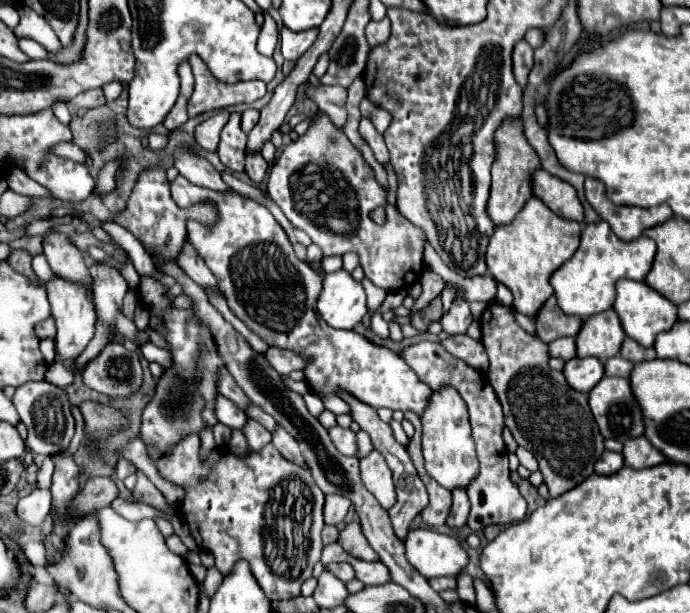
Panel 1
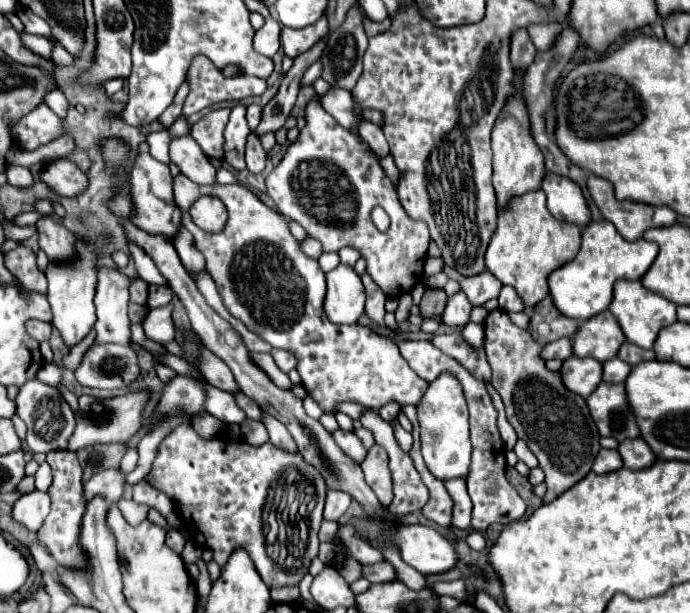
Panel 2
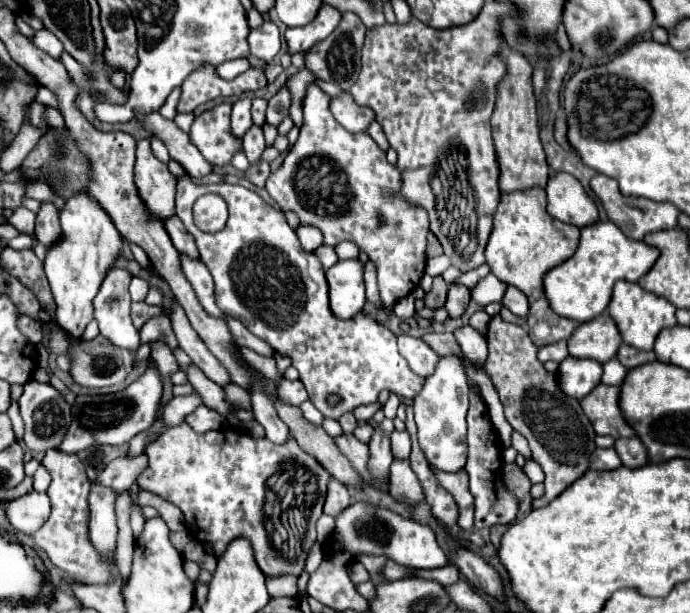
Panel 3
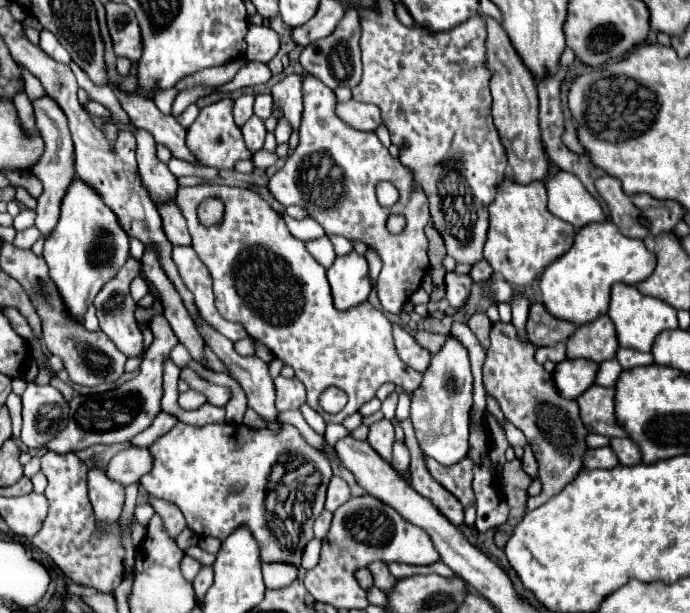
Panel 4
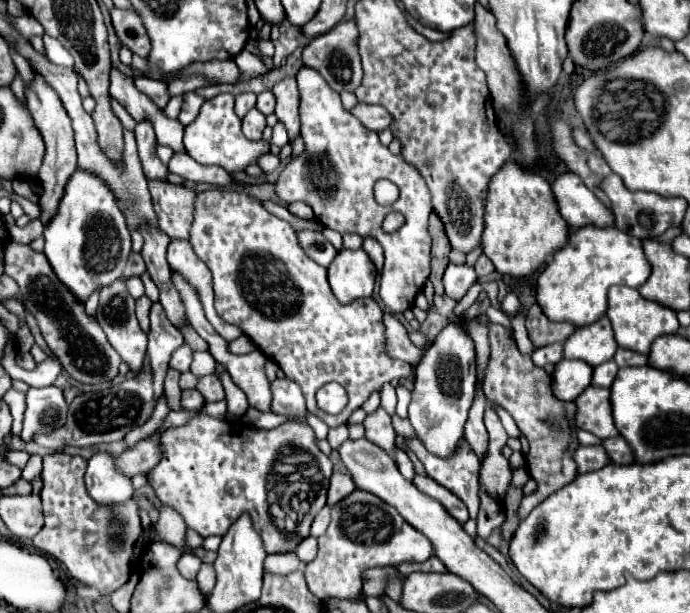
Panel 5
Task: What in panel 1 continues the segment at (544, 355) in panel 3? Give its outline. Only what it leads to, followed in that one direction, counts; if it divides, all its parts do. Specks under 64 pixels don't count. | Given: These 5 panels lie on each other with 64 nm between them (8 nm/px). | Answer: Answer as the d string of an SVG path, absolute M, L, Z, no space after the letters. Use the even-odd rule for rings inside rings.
M558 338L550 344L550 356L560 356L570 360L576 356L576 340L574 338Z

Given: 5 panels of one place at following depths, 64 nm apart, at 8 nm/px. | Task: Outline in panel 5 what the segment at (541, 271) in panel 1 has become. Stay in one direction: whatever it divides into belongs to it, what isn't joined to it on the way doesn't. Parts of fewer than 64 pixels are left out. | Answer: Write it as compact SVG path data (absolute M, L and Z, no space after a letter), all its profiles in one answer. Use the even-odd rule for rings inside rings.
M508 160L490 182L486 198L482 252L492 260L496 272L512 278L526 278L544 264L544 258L558 252L566 240L568 224L558 214L550 184L540 174L526 172L514 160Z

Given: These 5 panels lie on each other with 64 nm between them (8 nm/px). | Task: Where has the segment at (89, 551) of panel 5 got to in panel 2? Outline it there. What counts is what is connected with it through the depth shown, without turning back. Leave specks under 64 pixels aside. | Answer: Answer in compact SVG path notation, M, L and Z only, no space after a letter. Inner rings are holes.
M70 450L50 452L46 456L46 462L50 464L52 474L54 474L54 482L48 488L48 494L52 498L52 510L50 510L44 526L40 528L38 536L46 544L46 548L50 550L52 558L60 566L64 566L64 568L88 566L88 558L86 558L86 554L82 552L82 548L78 544L80 522L82 522L82 516L86 512L86 502L84 502L84 496L82 496L82 466L78 464L76 454L70 452Z

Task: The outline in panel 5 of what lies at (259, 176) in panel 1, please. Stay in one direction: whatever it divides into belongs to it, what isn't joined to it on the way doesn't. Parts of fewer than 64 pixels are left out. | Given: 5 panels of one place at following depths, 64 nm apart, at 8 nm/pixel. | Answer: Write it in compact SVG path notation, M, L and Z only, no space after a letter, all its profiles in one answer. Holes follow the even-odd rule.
M252 108L246 118L242 120L242 132L248 140L262 140L262 130L266 128L266 118L256 110Z

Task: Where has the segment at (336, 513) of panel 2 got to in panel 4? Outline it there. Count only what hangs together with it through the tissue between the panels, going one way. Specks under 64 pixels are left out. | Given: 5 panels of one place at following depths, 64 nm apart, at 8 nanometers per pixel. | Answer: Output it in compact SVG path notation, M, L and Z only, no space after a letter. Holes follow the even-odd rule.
M332 476L328 484L328 498L326 498L326 510L334 512L338 506L350 500L350 488L340 476Z

